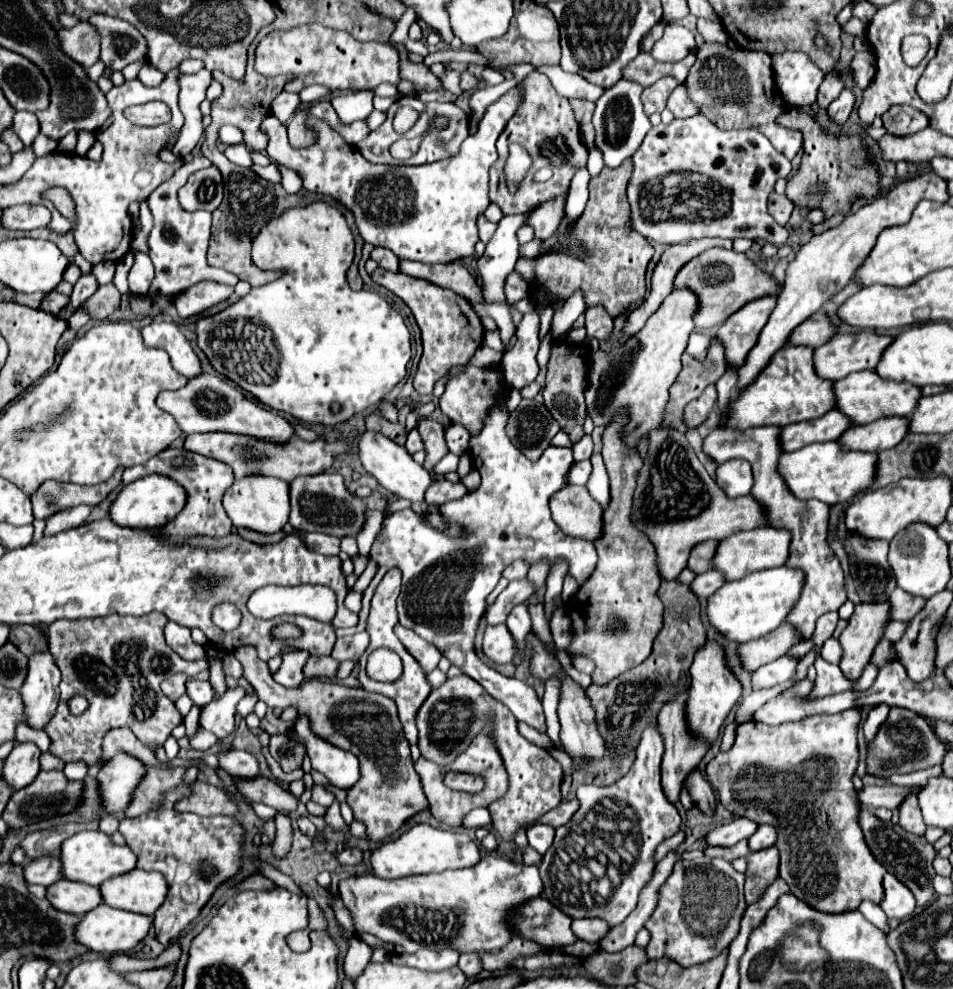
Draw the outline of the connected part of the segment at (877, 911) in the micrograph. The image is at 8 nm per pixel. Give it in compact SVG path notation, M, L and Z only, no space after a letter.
M862 902L862 906L860 906L858 910L862 912L862 916L864 916L870 924L874 924L876 928L882 928L884 934L890 932L890 928L888 928L888 918L886 918L886 914L882 912L880 906L876 906L876 904L872 904L872 902Z

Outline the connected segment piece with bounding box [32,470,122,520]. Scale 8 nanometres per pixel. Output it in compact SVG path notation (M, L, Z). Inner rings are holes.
M118 470L108 482L98 486L78 486L78 484L46 480L32 496L34 518L46 520L56 512L62 512L66 508L74 508L80 504L98 506L102 500L108 498L110 492L120 488L120 484L122 484L122 470Z

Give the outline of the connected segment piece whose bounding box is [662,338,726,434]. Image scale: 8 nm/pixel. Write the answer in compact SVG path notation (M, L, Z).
M714 338L704 362L698 362L698 360L690 358L688 354L684 354L682 364L684 364L684 368L670 388L670 398L664 408L664 424L662 426L674 428L676 432L686 434L688 426L684 424L684 416L682 416L684 406L690 400L694 400L696 396L700 396L700 392L706 386L716 384L716 380L726 372L724 348L720 344L720 340Z

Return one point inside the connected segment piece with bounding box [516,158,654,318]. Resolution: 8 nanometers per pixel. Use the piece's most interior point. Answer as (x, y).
(623, 256)

